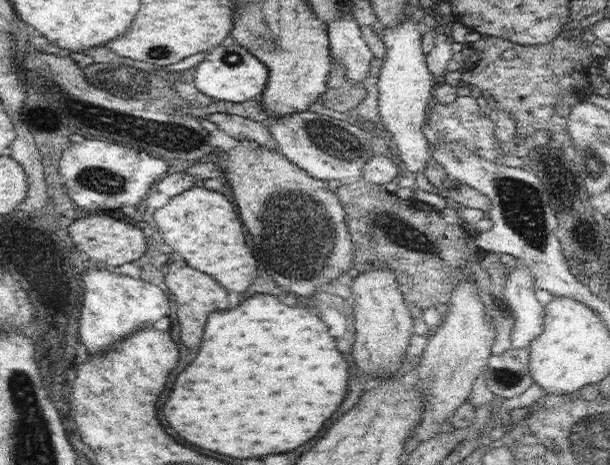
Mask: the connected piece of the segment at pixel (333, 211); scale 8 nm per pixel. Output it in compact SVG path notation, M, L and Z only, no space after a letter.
M242 138L227 154L225 181L252 235L254 257L280 287L290 287L298 295L314 295L323 283L353 267L347 214L326 182L311 177L279 149L263 148L248 138Z

